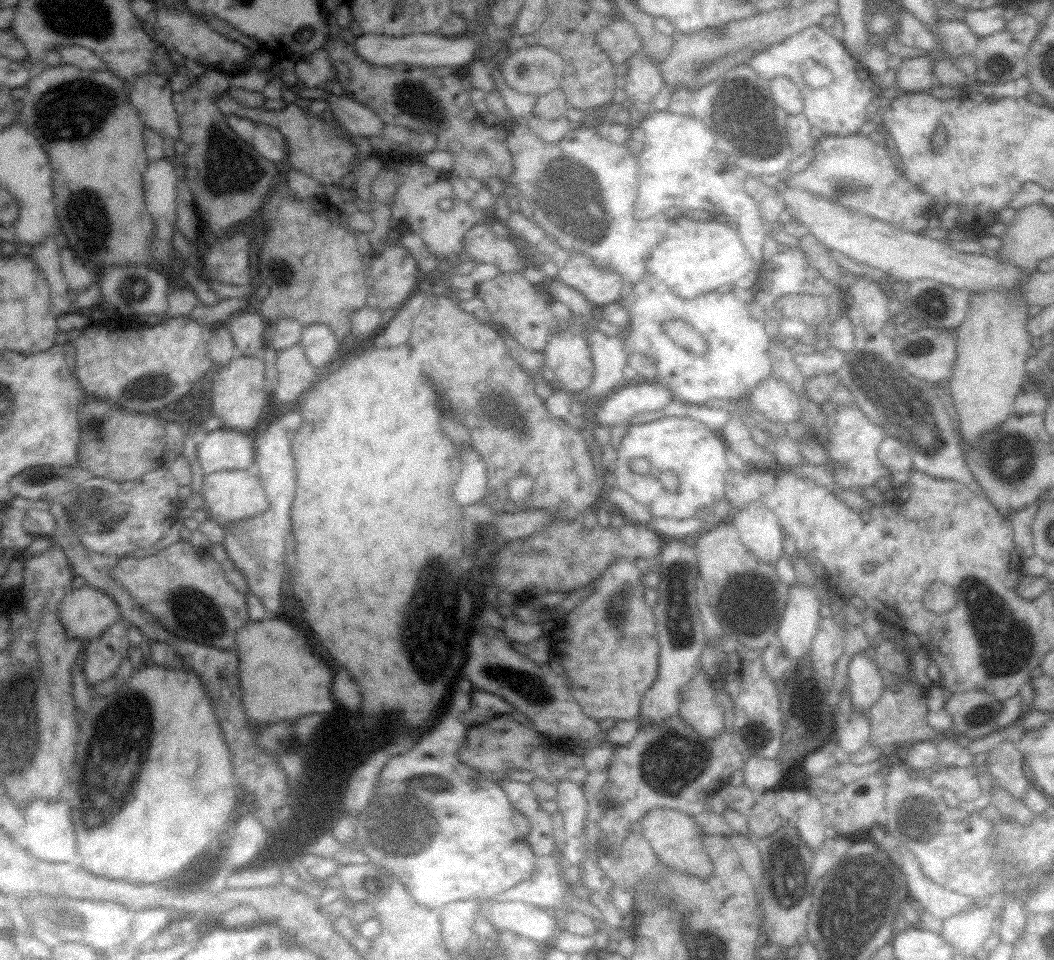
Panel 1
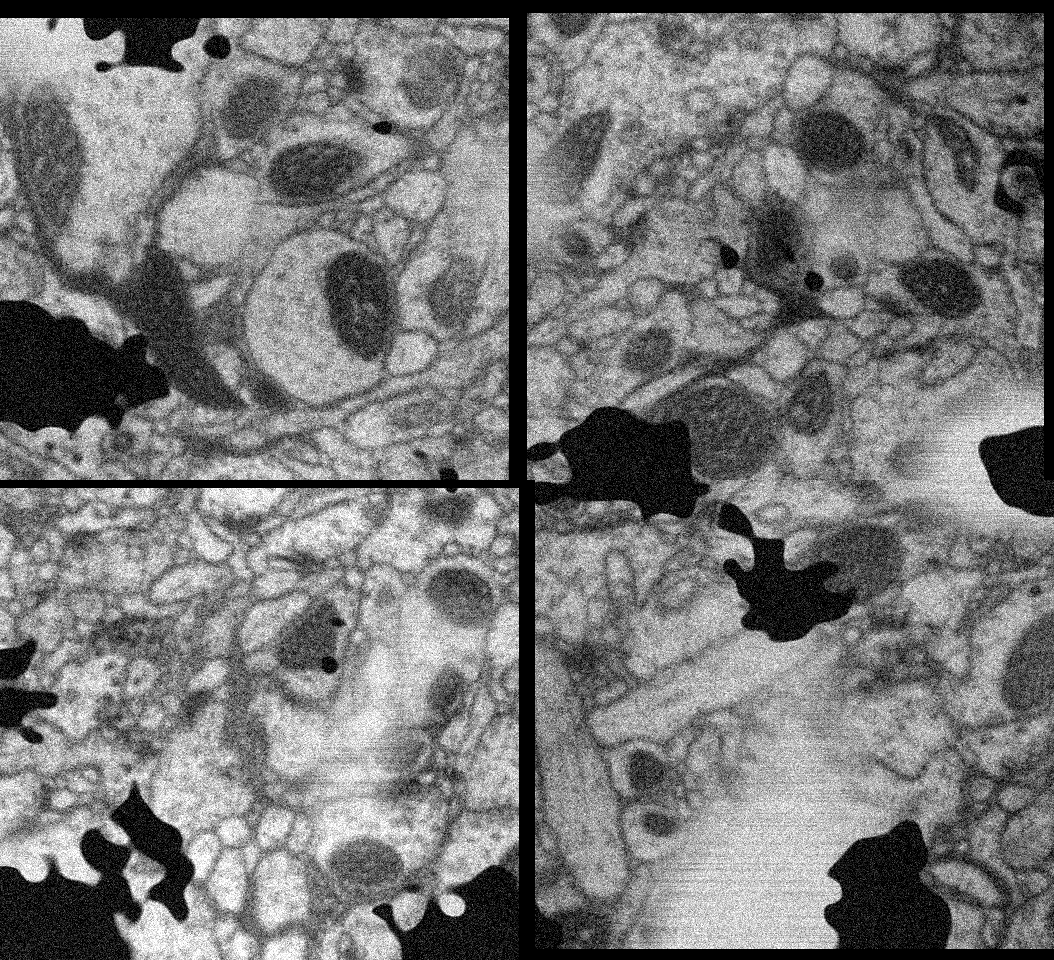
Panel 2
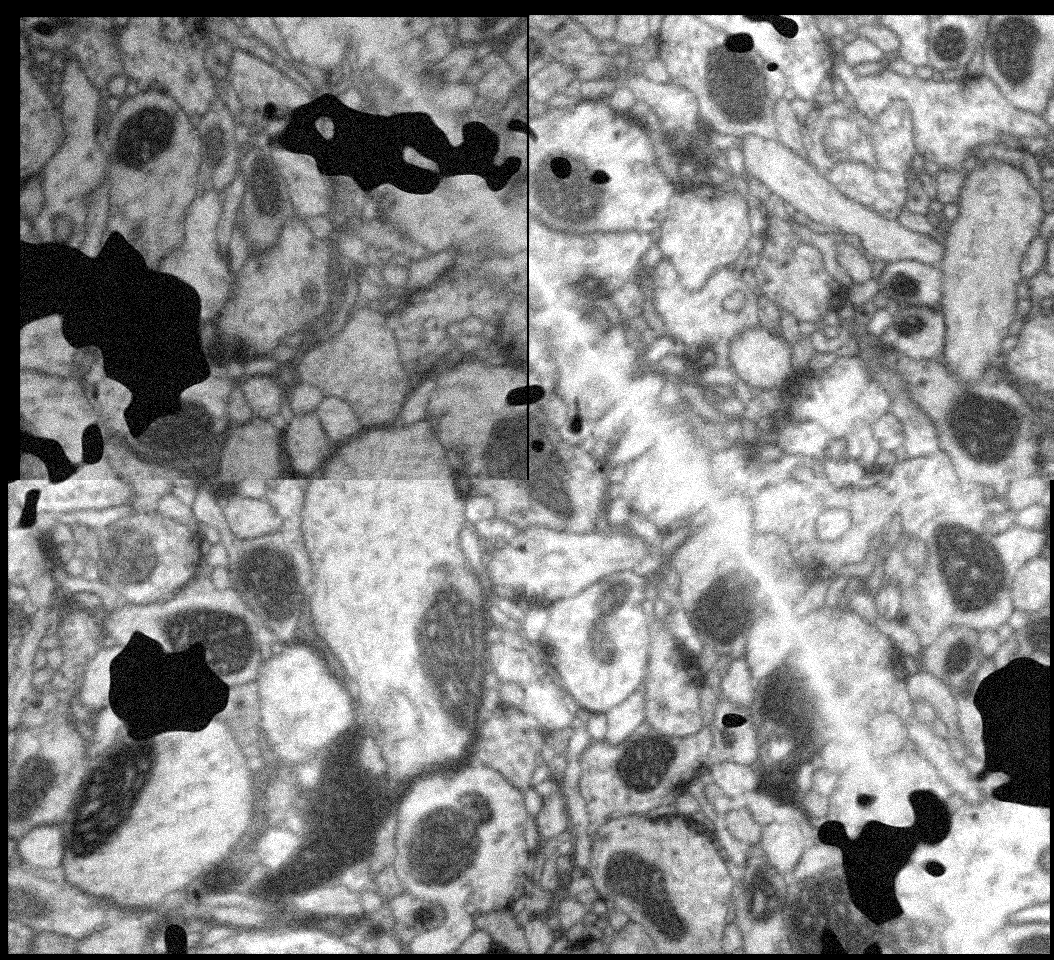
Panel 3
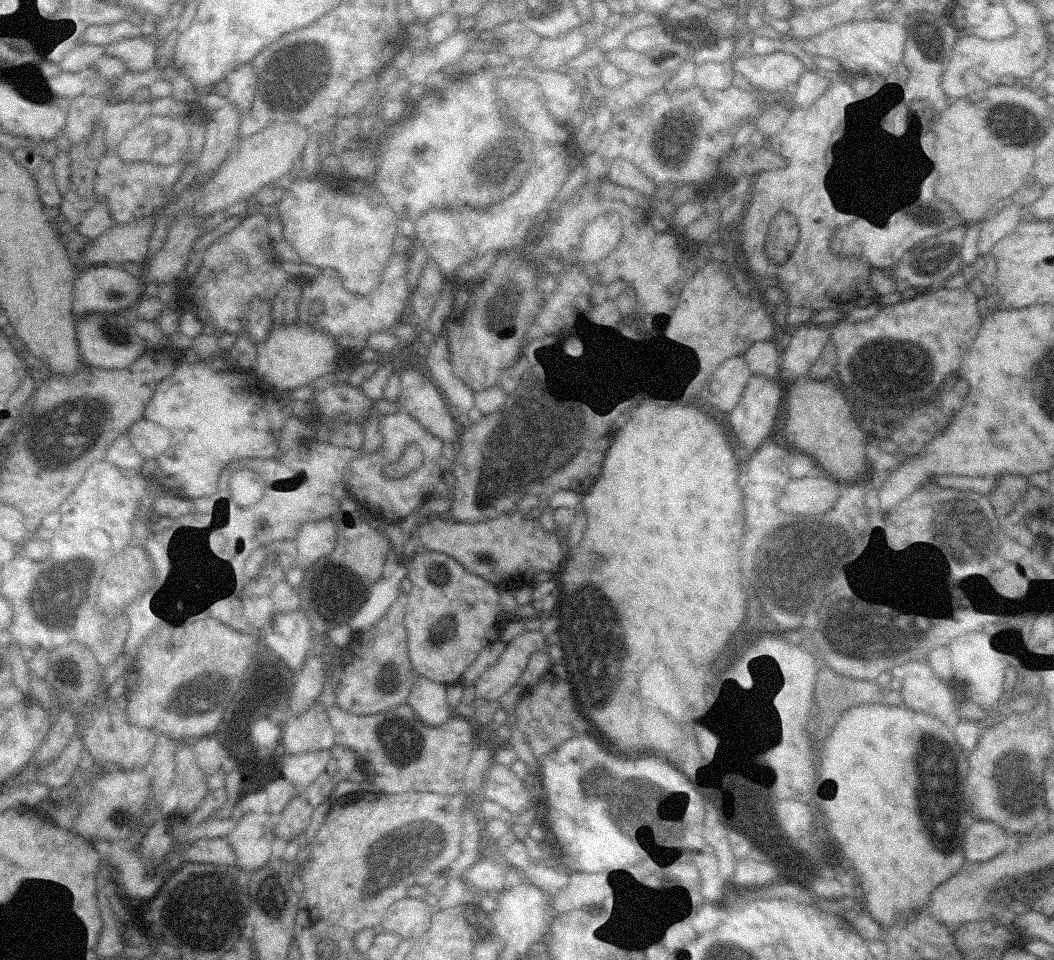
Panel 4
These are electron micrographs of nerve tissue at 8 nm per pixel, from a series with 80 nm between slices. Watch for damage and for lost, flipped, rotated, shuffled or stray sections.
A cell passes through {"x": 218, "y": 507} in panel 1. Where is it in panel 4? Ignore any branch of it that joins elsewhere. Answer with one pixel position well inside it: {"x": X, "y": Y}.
{"x": 812, "y": 496}

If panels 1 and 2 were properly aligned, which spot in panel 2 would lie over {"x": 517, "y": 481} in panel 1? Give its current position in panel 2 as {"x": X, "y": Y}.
{"x": 1035, "y": 40}

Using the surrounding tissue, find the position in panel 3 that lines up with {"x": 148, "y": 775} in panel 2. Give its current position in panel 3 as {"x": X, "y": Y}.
{"x": 395, "y": 335}

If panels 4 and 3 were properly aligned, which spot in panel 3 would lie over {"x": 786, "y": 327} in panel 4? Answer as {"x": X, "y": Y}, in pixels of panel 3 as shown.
{"x": 283, "y": 378}

